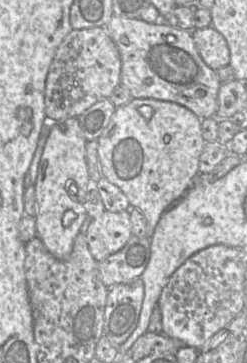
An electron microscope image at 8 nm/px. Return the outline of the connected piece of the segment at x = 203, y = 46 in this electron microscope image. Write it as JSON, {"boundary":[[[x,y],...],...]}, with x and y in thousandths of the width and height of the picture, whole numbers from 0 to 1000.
{"boundary":[[[858,72],[777,83],[777,102],[818,165],[862,193],[915,185],[931,140],[911,105]]]}

